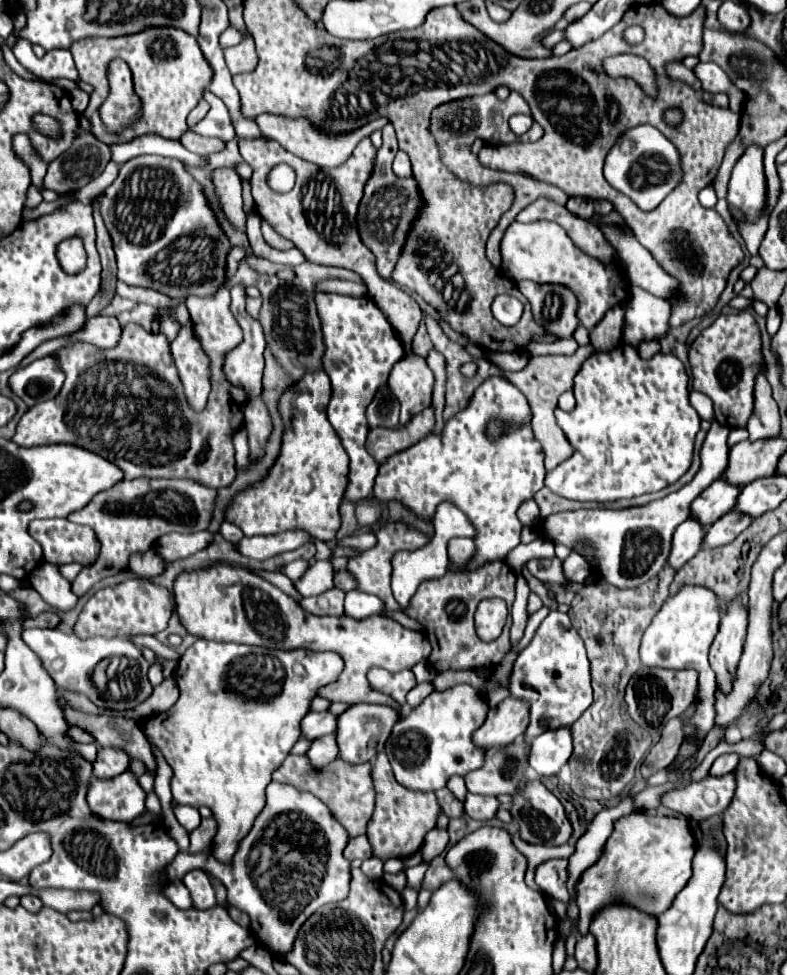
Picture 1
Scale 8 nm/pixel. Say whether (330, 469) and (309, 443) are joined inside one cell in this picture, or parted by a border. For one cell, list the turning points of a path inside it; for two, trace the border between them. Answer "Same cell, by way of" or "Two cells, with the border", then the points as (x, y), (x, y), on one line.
Same cell, by way of (320, 456)

